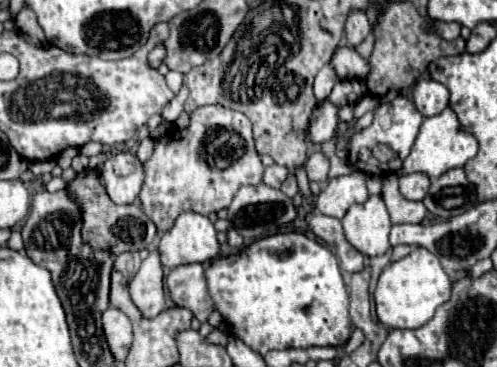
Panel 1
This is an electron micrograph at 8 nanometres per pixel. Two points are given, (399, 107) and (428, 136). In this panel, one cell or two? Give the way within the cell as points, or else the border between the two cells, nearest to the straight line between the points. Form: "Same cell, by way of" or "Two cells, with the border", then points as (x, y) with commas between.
Two cells, with the border (396, 173), (402, 167), (402, 160), (405, 160), (406, 156), (410, 155), (425, 117)

